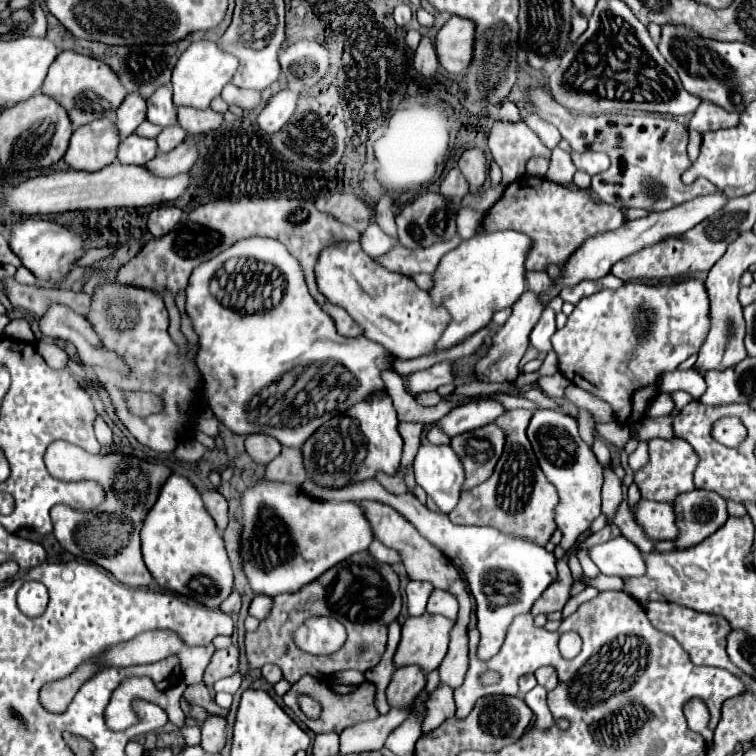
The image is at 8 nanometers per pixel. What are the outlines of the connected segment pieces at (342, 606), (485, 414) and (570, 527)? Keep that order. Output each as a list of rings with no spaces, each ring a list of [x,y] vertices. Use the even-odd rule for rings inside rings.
[[[368,550],[352,554],[316,578],[316,582],[304,586],[300,592],[280,594],[274,598],[270,616],[260,622],[256,632],[246,634],[246,656],[250,668],[262,668],[266,662],[278,664],[290,684],[300,680],[304,674],[324,680],[350,668],[368,672],[380,662],[386,648],[388,624],[400,614],[400,610],[400,580],[392,566],[378,562]],[[312,616],[334,616],[338,622],[342,622],[348,638],[338,652],[330,656],[312,656],[294,644],[294,632],[302,626],[304,620]]]
[[[480,400],[466,406],[458,406],[452,412],[448,412],[442,420],[438,420],[438,426],[452,438],[456,434],[464,434],[468,430],[482,428],[486,424],[492,424],[498,416],[502,416],[506,410],[496,400]]]
[[[536,410],[528,426],[528,440],[544,476],[558,490],[560,502],[554,510],[554,522],[562,532],[560,546],[568,550],[578,540],[578,536],[590,528],[592,520],[600,516],[600,488],[604,482],[604,466],[596,460],[592,446],[588,446],[580,438],[576,420],[564,412]]]

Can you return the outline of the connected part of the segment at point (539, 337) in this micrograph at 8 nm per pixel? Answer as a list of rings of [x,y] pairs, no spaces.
[[[546,308],[538,320],[538,324],[534,326],[532,334],[530,334],[530,344],[538,350],[538,352],[550,352],[552,344],[550,338],[556,332],[556,312],[552,308]]]

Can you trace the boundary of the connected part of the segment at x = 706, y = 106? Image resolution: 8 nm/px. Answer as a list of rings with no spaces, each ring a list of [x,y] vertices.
[[[702,100],[702,104],[698,106],[698,110],[694,112],[690,126],[692,130],[698,132],[706,132],[706,130],[720,130],[720,128],[732,128],[740,122],[740,114],[738,112],[728,112],[708,100]]]

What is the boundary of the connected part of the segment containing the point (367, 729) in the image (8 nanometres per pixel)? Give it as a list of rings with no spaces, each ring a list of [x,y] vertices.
[[[412,706],[406,710],[390,710],[386,716],[378,716],[374,720],[360,722],[356,726],[342,730],[340,754],[380,750],[384,746],[384,740],[388,738],[388,732],[392,732],[392,728],[398,728],[408,718],[410,712],[412,712]]]

